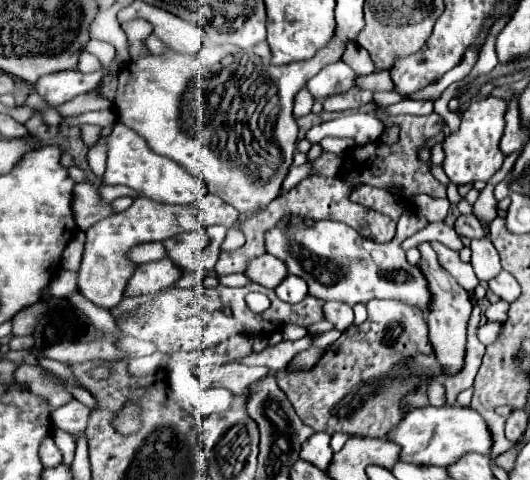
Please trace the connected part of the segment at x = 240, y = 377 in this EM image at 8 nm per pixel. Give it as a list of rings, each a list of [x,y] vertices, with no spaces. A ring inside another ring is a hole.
[[[226,364],[226,366],[220,366],[216,372],[214,372],[214,380],[212,384],[214,386],[222,386],[222,388],[228,388],[232,390],[234,396],[240,396],[246,388],[246,384],[250,386],[252,382],[260,380],[262,376],[266,376],[268,370],[262,368],[262,366],[238,366],[238,364]]]

